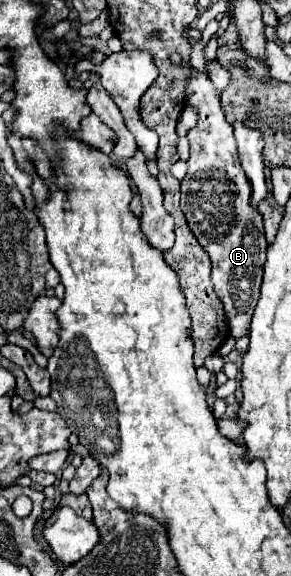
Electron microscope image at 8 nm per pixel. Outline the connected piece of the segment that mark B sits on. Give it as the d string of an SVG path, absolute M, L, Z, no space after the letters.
M198 70L192 72L186 102L198 108L200 120L186 136L190 140L190 160L188 174L182 180L180 206L192 234L212 260L214 292L224 304L232 336L238 338L248 334L252 310L260 296L260 274L264 272L264 250L268 246L262 216L250 202L252 186L248 186L248 178L244 178L236 154L232 124L224 118L220 96L206 74Z

